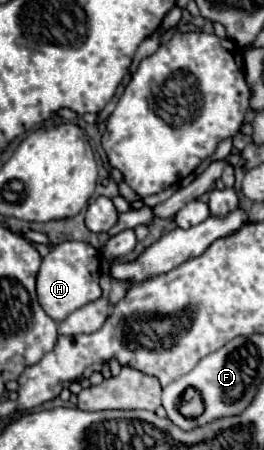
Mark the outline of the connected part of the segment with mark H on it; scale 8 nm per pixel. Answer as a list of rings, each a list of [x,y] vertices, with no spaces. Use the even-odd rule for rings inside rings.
[[[65,241],[61,245],[55,245],[43,259],[41,269],[37,273],[37,295],[43,311],[53,321],[59,323],[65,321],[65,317],[69,317],[69,313],[73,313],[75,309],[95,301],[101,295],[99,265],[101,265],[99,251],[87,243]]]

